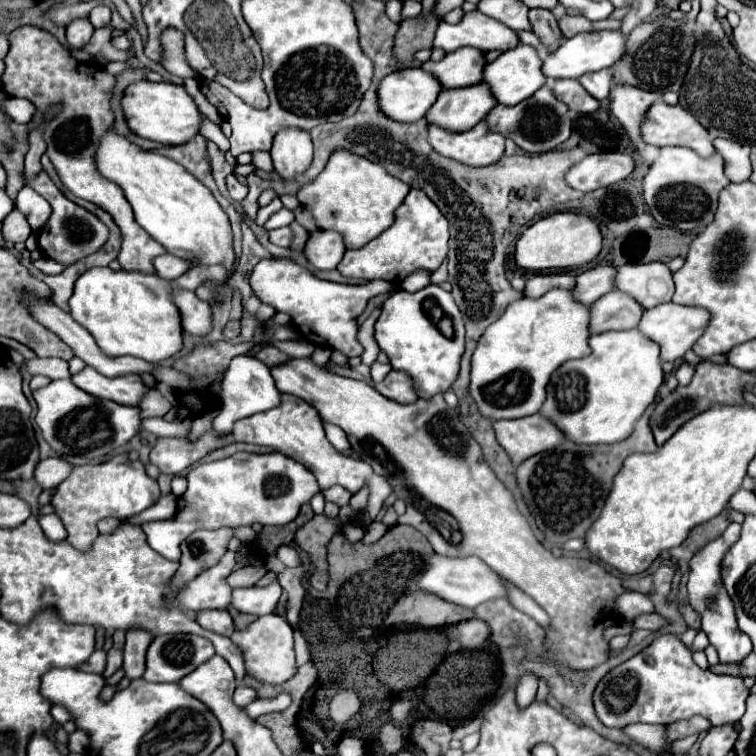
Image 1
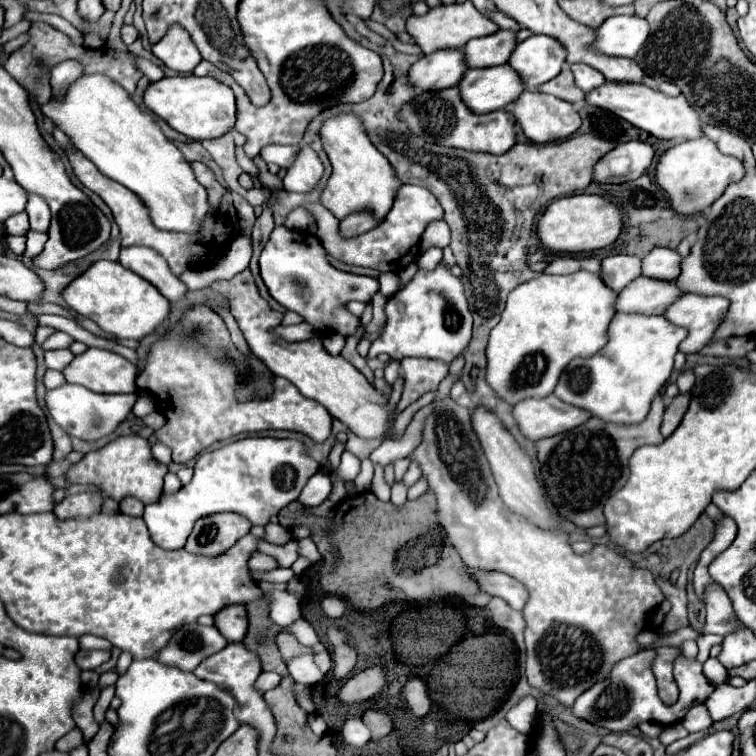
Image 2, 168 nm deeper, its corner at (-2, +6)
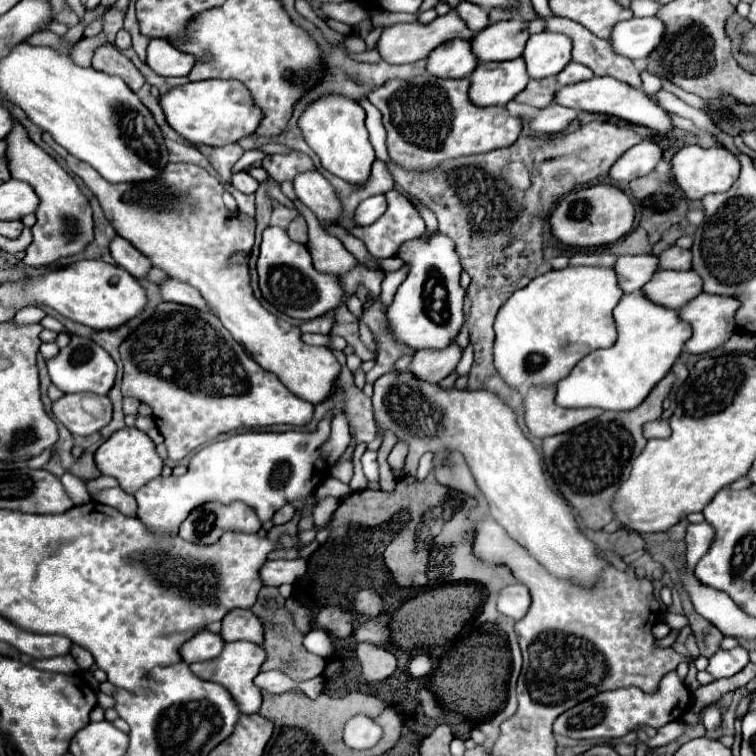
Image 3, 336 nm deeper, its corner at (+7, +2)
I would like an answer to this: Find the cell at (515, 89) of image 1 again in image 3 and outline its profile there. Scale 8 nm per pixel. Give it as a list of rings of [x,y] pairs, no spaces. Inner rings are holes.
[[[543,31],[539,35],[531,35],[523,51],[529,77],[543,79],[557,75],[571,61],[571,49],[571,39],[563,33]]]

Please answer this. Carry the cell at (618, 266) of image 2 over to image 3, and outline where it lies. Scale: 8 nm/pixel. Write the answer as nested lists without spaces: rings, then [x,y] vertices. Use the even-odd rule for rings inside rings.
[[[623,255],[615,265],[619,285],[625,293],[639,291],[651,277],[659,271],[659,257],[657,255]]]

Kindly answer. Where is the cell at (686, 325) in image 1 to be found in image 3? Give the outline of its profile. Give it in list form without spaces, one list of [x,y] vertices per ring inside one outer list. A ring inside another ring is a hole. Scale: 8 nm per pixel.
[[[701,293],[691,299],[683,309],[679,309],[681,319],[693,327],[693,337],[685,343],[685,349],[701,355],[721,347],[735,333],[737,309],[739,299],[735,297]]]

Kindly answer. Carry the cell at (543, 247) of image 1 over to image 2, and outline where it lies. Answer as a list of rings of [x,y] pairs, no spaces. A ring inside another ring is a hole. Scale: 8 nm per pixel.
[[[570,195],[554,199],[538,219],[538,239],[552,253],[590,253],[612,245],[622,229],[618,205],[600,195]]]

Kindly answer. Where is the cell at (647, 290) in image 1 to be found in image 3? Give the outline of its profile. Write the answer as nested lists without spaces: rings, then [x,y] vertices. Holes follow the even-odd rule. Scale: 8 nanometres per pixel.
[[[671,247],[659,255],[661,259],[661,269],[675,269],[675,271],[685,271],[691,269],[691,251],[681,249],[681,247]]]

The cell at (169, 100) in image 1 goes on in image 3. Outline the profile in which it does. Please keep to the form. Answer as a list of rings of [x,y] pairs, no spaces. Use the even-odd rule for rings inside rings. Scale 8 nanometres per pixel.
[[[207,79],[171,89],[161,97],[161,107],[169,125],[193,145],[223,147],[255,133],[263,111],[253,103],[249,89],[237,79]]]

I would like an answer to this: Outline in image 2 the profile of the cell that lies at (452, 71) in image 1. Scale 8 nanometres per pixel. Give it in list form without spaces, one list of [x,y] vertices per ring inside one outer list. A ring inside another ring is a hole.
[[[502,31],[472,39],[468,45],[462,49],[466,67],[470,69],[480,69],[480,67],[494,67],[494,65],[504,65],[516,45],[516,33],[512,31]]]

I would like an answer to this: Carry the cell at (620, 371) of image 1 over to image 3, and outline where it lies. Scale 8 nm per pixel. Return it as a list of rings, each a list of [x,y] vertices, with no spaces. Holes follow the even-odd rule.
[[[643,291],[623,295],[613,317],[619,331],[617,343],[607,349],[591,351],[565,379],[557,383],[557,405],[601,407],[607,411],[635,409],[669,373],[685,341],[691,337],[691,325],[687,325],[677,311],[653,303]]]

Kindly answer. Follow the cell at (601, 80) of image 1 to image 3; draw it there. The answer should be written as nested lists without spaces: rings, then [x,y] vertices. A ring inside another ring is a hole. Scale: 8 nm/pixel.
[[[571,61],[571,63],[557,75],[557,81],[559,81],[559,85],[571,85],[571,83],[587,81],[587,79],[591,79],[591,77],[593,77],[593,73],[591,73],[589,67]]]

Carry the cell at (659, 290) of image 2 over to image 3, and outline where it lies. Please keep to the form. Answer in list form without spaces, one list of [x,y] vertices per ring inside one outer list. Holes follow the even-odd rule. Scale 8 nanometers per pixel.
[[[661,269],[643,287],[643,293],[647,293],[651,301],[669,309],[681,309],[701,291],[703,291],[703,279],[693,269],[689,271]]]

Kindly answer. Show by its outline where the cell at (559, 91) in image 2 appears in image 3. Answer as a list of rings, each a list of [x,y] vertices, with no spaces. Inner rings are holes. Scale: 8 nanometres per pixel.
[[[545,77],[543,81],[531,79],[527,83],[527,87],[515,97],[515,101],[525,103],[525,105],[535,107],[535,109],[543,109],[553,101],[557,89],[559,89],[559,83],[555,77]]]

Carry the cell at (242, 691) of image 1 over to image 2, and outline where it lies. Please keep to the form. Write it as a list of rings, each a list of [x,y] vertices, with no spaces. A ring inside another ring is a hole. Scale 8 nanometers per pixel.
[[[260,673],[260,677],[256,679],[256,685],[254,687],[260,693],[266,693],[266,691],[274,689],[278,683],[280,683],[280,675],[276,675],[276,673]]]

